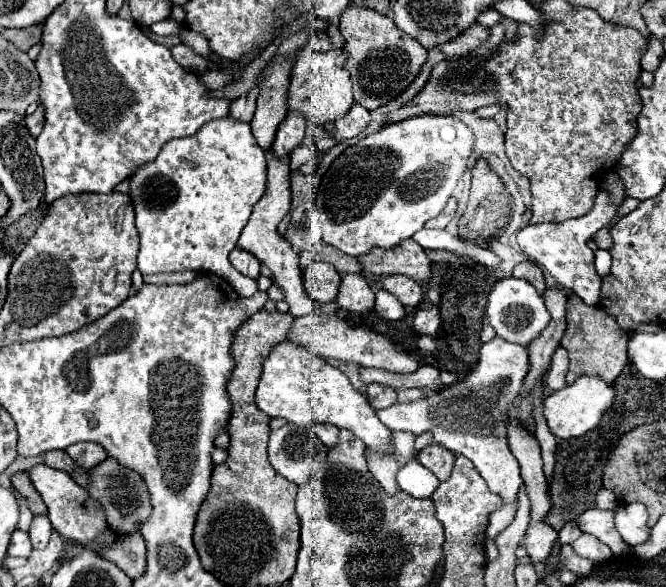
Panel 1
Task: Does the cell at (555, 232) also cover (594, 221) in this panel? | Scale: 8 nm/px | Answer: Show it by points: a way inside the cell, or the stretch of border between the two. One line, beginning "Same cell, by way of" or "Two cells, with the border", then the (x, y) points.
Same cell, by way of (575, 225)

